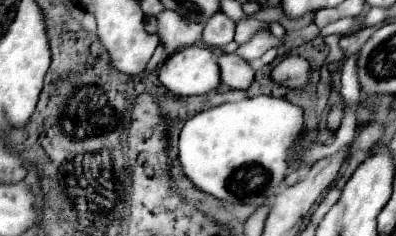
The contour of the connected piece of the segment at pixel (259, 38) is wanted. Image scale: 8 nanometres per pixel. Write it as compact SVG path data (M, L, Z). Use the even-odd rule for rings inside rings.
M259 30L253 34L251 40L247 40L245 44L241 44L237 48L237 54L247 60L247 62L255 62L259 60L269 48L277 48L282 45L281 40L277 40L269 30Z

